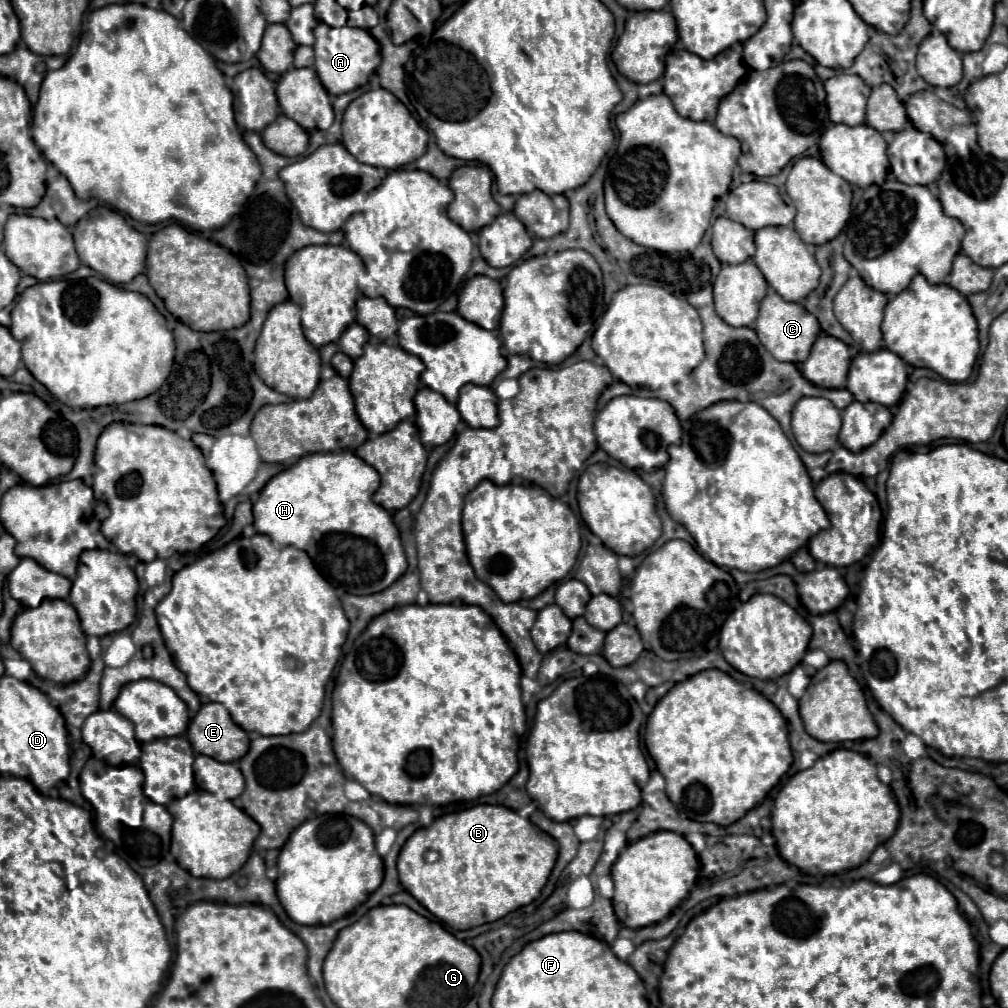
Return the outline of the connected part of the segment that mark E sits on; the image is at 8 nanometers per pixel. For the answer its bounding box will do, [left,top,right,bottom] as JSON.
[188,705,250,761]

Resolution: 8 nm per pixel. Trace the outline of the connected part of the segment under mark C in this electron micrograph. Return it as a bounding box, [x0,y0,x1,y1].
[754,291,820,363]

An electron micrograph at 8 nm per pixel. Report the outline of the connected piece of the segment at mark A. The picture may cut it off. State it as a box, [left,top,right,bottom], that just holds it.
[314,23,382,95]

